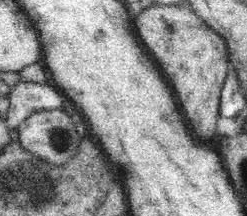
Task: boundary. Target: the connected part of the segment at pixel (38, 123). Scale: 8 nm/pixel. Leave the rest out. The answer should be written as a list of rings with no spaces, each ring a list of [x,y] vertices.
[[[64,109],[41,110],[31,114],[24,122],[20,123],[17,130],[23,149],[34,157],[43,159],[54,166],[67,163],[80,150],[82,138],[77,132],[76,124],[73,123],[71,117],[67,115]]]

